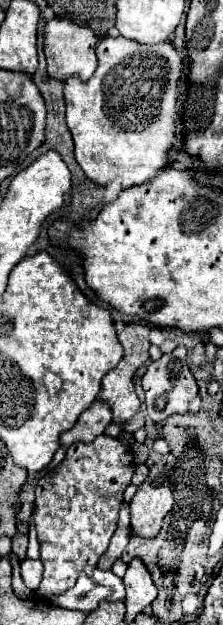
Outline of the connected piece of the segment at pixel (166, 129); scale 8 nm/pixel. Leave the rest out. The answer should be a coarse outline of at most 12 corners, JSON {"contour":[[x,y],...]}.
{"contour":[[105,35],[65,81],[83,173],[123,189],[169,167],[187,59]]}

